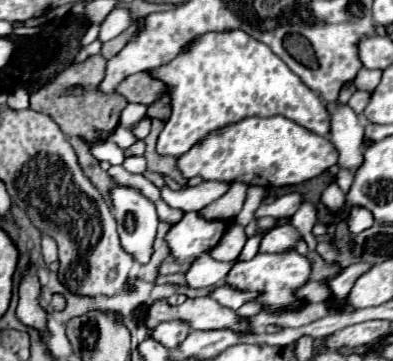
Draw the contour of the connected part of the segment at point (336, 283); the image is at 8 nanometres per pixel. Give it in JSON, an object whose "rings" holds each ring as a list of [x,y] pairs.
{"rings":[[[355,263],[355,265],[349,265],[347,269],[343,269],[333,279],[329,279],[329,287],[333,289],[333,297],[343,299],[345,295],[348,295],[355,280],[363,275],[365,271],[369,271],[369,268],[369,263]]]}

